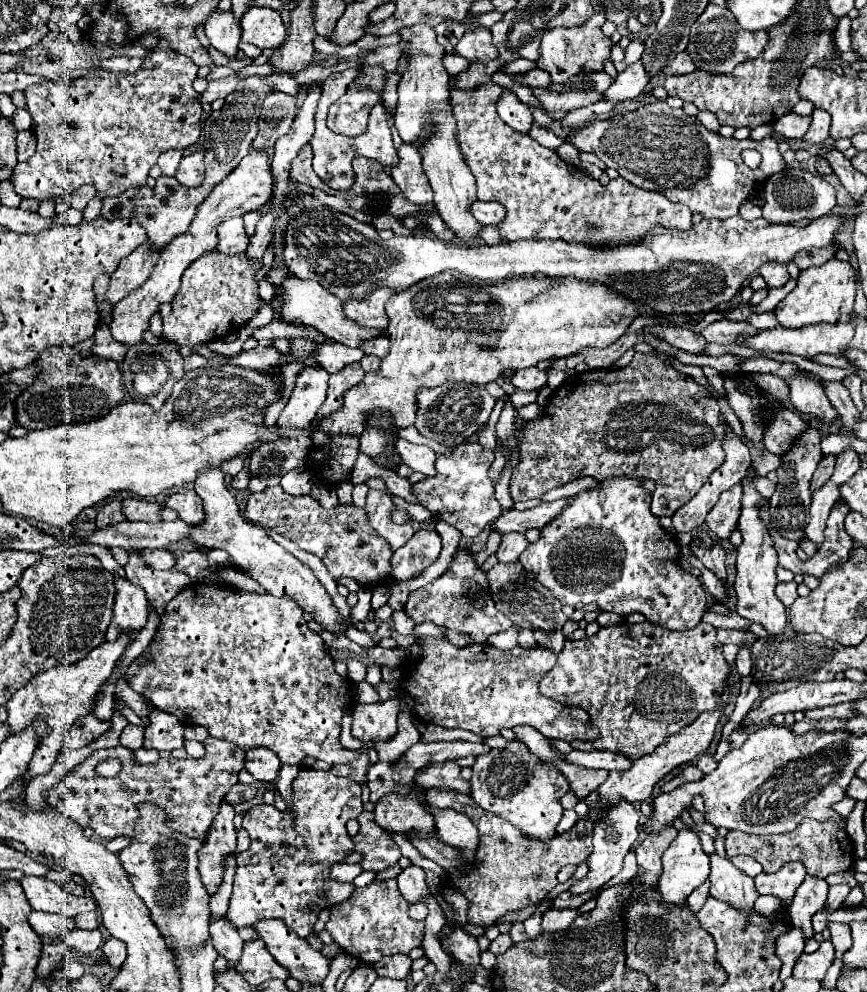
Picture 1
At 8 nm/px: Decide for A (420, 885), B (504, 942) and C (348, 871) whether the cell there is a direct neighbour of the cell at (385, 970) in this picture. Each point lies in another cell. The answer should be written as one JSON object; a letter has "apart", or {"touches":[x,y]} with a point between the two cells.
{"A":"apart","B":"apart","C":"apart"}

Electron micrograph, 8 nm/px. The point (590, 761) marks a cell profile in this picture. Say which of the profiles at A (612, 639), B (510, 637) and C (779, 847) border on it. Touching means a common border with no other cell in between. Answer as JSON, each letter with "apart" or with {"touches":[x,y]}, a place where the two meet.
{"A":{"touches":[617,752]},"B":"apart","C":"apart"}

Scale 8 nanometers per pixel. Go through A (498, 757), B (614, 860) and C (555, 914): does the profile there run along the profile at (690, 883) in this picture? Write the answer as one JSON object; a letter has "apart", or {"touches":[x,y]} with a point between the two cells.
{"A":"apart","B":"apart","C":"apart"}

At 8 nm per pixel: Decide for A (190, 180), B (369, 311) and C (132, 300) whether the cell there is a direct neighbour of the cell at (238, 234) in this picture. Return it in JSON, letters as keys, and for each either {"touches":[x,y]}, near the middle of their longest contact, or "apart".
{"A":"apart","B":"apart","C":{"touches":[220,224]}}

